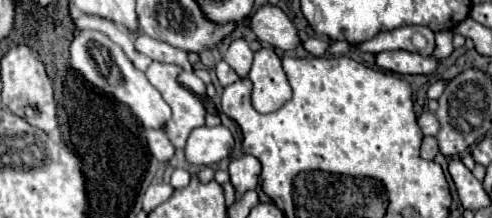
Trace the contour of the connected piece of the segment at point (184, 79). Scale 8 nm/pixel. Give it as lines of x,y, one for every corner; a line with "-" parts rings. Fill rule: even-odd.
181,72
181,74
177,76
177,82
179,82
181,86
189,88
189,90
195,92
195,94
205,94
205,84
203,84
193,72

